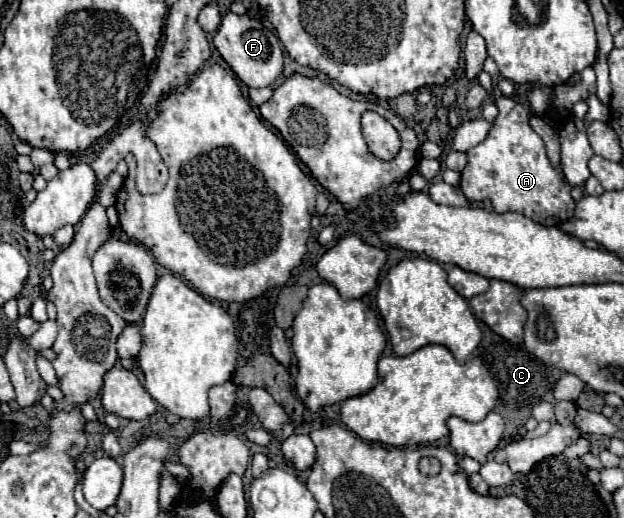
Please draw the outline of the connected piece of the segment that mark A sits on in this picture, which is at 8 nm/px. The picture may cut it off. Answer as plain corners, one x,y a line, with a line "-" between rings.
500,96
496,100
496,106
498,106
498,118
494,120
494,126
492,126
488,138
466,152
468,166
462,172
462,182
460,182
462,192
466,194
466,198
470,202
490,200
494,212
498,212
498,214
518,212
518,214
524,214
524,216
528,216
530,220
534,220
542,226
558,226
560,222
568,220
574,214
574,208
576,208
576,202
570,196
572,186
564,178
562,166
550,164
548,154
546,154
546,146
544,146
542,138
530,128
528,110
522,104
518,104
512,98

